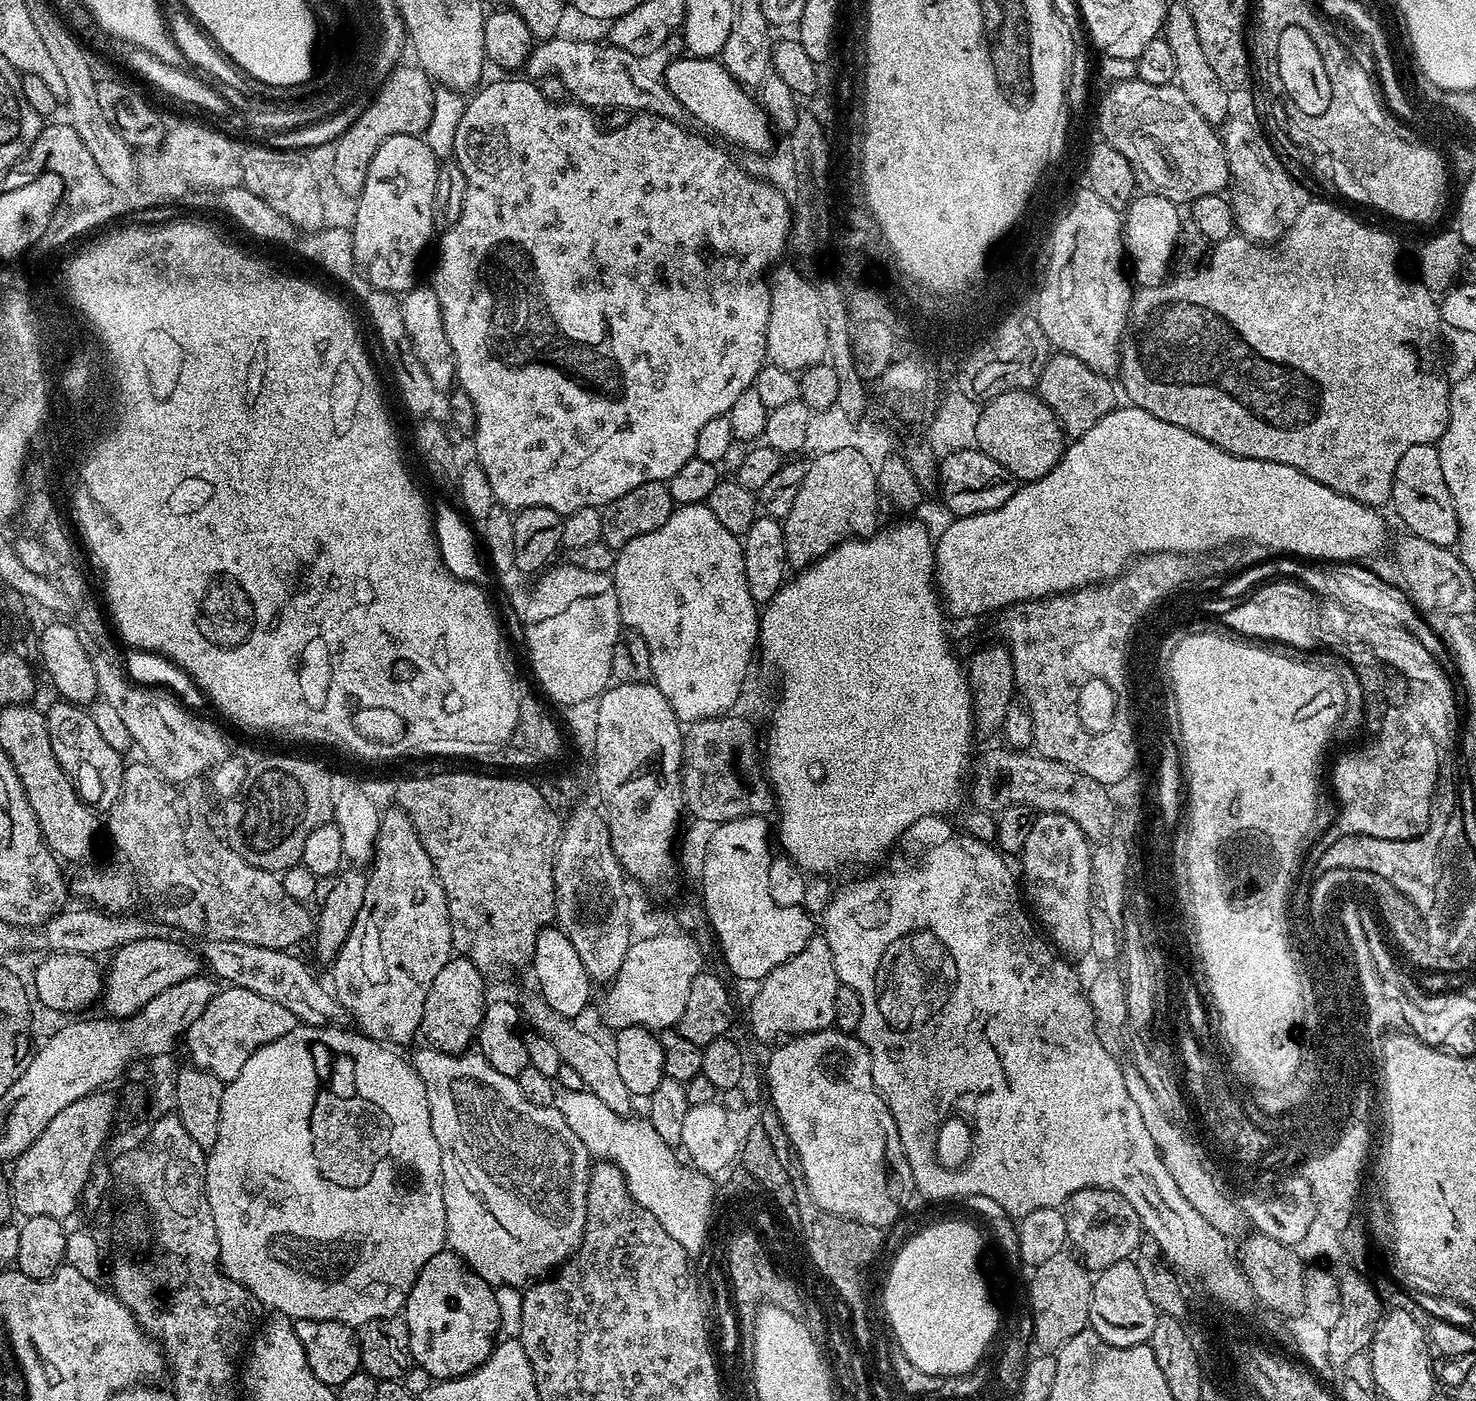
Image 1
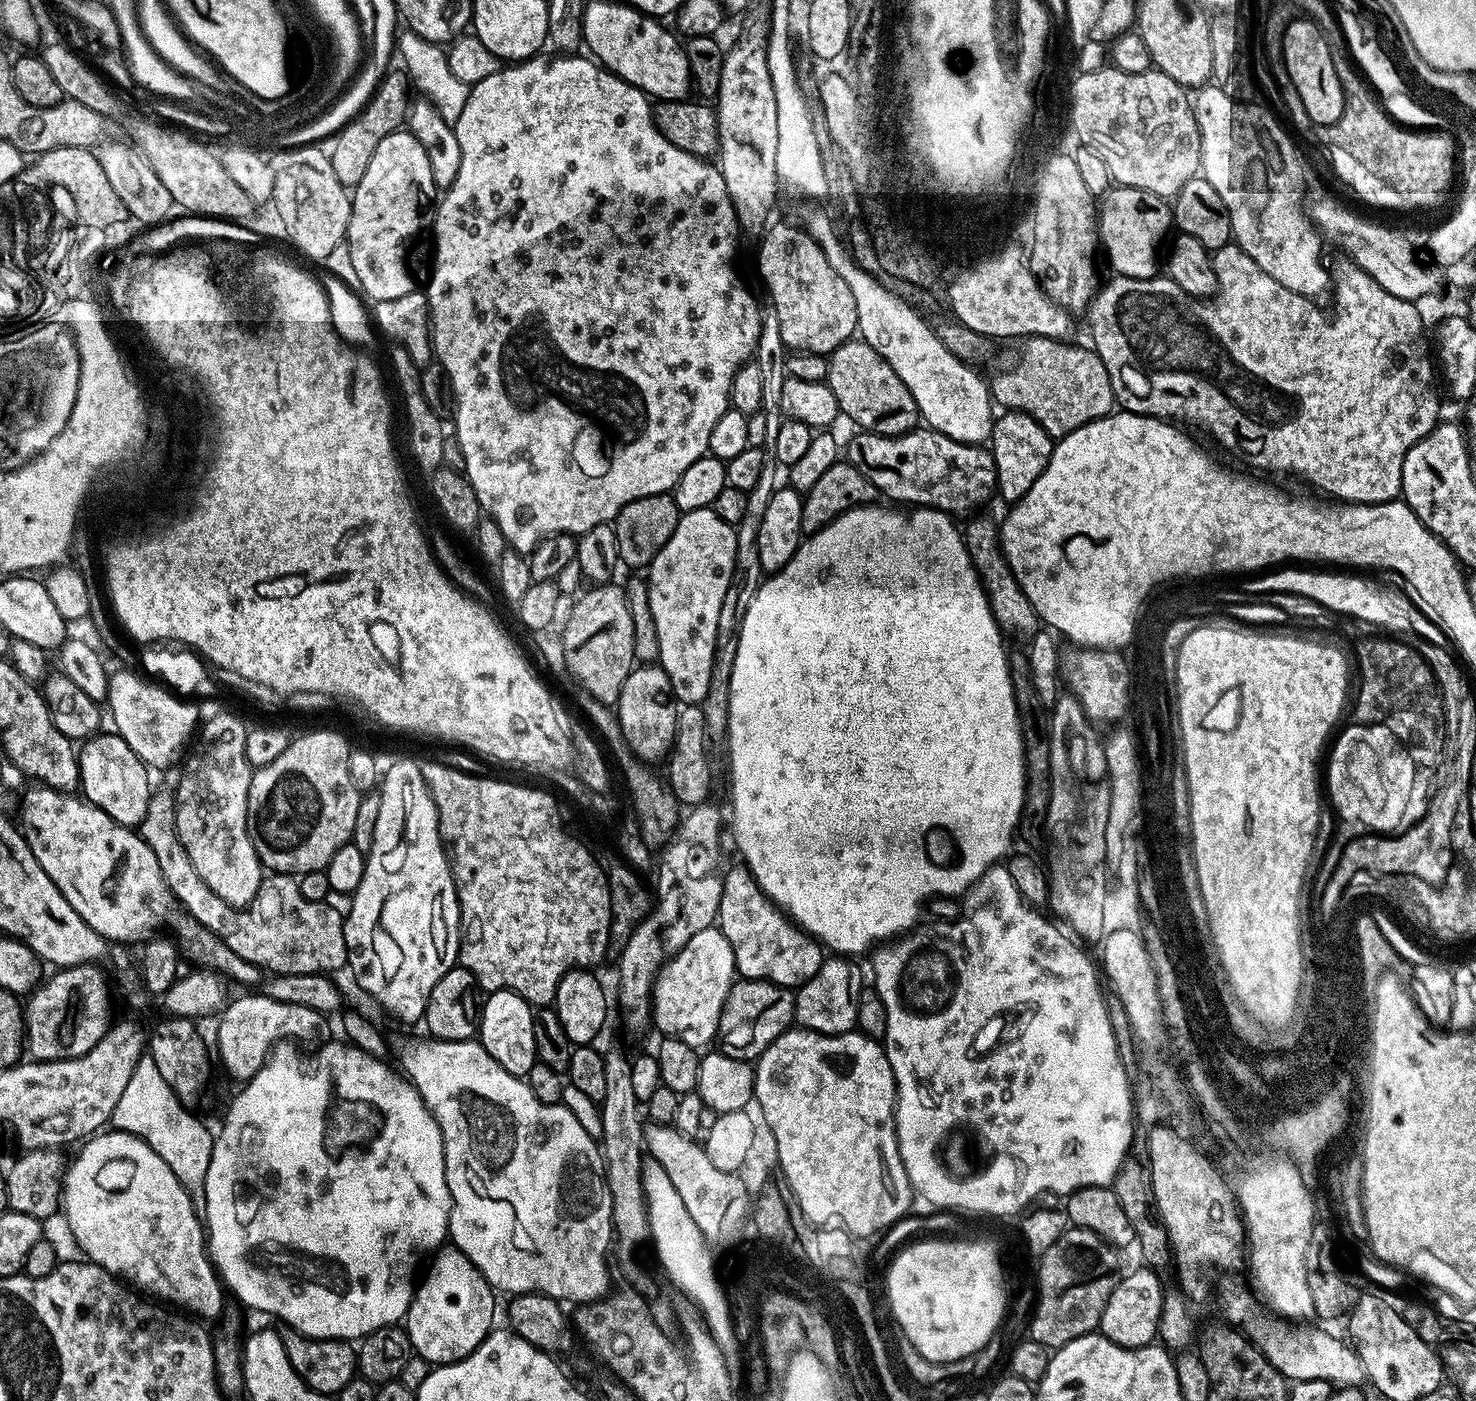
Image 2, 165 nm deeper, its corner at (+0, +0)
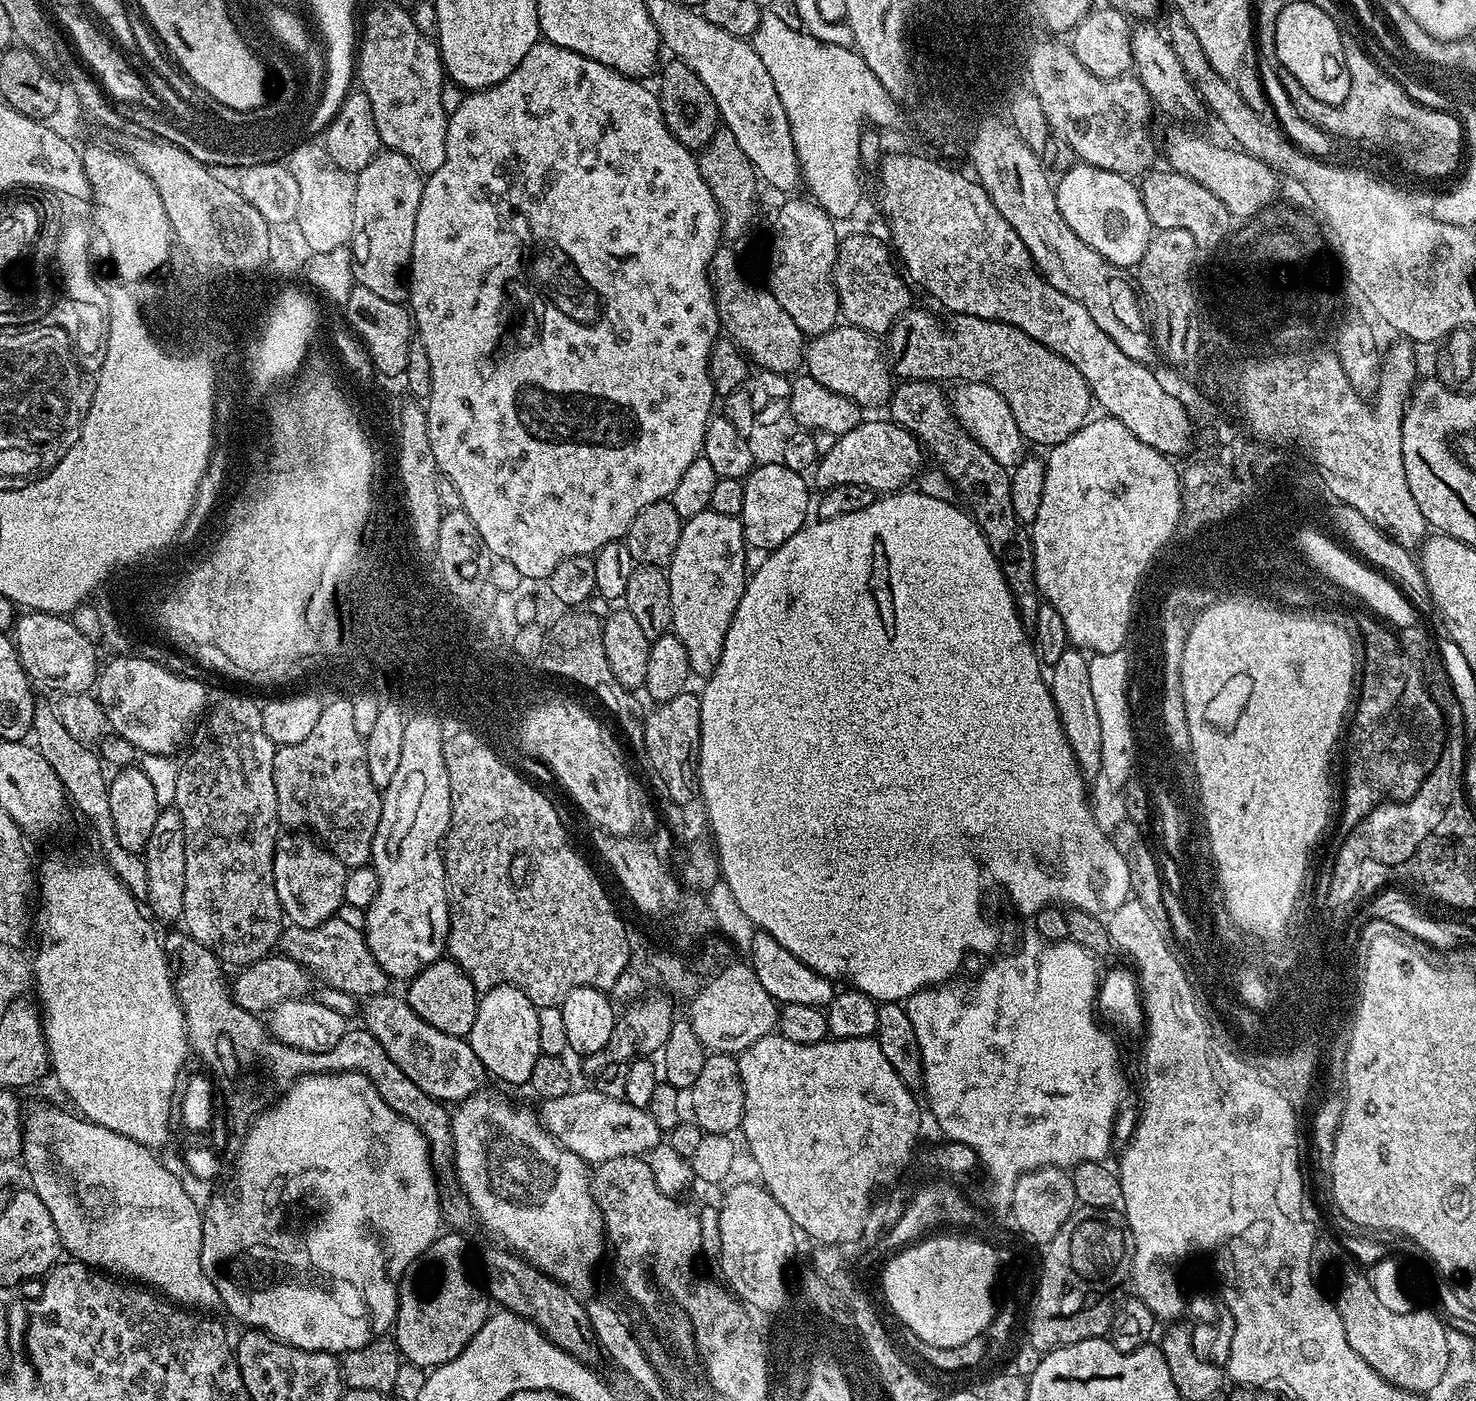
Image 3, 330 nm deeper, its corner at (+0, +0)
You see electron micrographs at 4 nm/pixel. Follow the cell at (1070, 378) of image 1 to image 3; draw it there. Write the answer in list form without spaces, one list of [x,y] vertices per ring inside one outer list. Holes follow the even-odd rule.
[[[909,310],[899,316],[892,327],[886,333],[886,356],[890,361],[890,367],[901,381],[905,380],[930,380],[933,382],[945,382],[953,376],[956,382],[964,381],[970,383],[986,383],[994,390],[1002,394],[1010,411],[1014,414],[1014,421],[1018,424],[1023,439],[1030,445],[1045,444],[1051,446],[1066,442],[1083,424],[1087,424],[1090,419],[1088,411],[1094,408],[1092,391],[1066,362],[1054,350],[1042,346],[1030,334],[1010,326],[1006,322],[997,320],[983,320],[977,316],[962,316],[959,314],[949,315],[948,324],[943,324],[936,316],[931,316],[928,312],[916,312]]]

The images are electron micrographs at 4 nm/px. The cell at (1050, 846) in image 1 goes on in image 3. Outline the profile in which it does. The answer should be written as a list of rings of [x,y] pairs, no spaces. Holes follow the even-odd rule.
[[[1067,648],[1048,674],[1051,697],[1054,698],[1063,732],[1074,750],[1074,758],[1080,767],[1080,773],[1086,778],[1096,778],[1100,774],[1102,762],[1102,729],[1100,728],[1097,709],[1093,702],[1093,693],[1089,677],[1088,664],[1077,648]]]

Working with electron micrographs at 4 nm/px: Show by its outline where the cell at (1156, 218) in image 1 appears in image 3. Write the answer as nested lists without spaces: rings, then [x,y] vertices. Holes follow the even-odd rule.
[[[1083,162],[1073,163],[1065,172],[1068,173],[1060,181],[1057,179],[1054,187],[1058,210],[1062,218],[1066,218],[1066,226],[1070,226],[1086,246],[1098,250],[1098,254],[1114,267],[1135,269],[1136,264],[1142,262],[1142,254],[1146,254],[1152,226],[1139,187],[1119,172],[1102,170]]]

